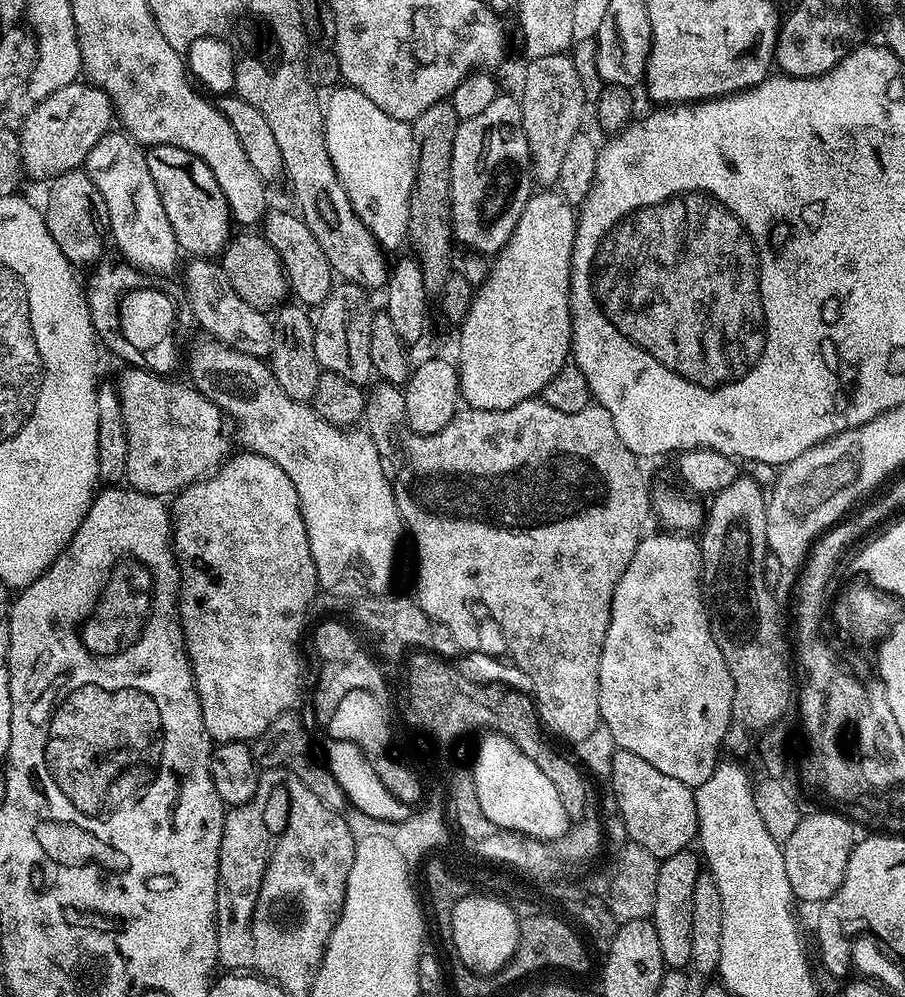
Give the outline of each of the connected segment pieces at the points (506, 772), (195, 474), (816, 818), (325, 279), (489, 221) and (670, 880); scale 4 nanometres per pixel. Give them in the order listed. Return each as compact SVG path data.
M491 730L485 731L476 748L476 757L472 760L470 775L474 782L474 790L478 794L478 806L482 806L482 814L498 830L520 833L521 836L528 836L530 839L552 841L566 834L570 826L566 806L562 806L562 798L558 798L558 790L530 758L517 748L516 743L509 740L507 736Z
M143 366L128 368L115 381L116 392L120 396L120 409L126 426L128 443L128 471L126 480L139 492L168 498L188 487L189 484L203 480L224 463L228 452L228 436L224 433L226 417L220 407L201 392L187 383L175 384L172 378L165 378Z
M812 812L804 814L795 827L794 832L782 843L784 861L786 862L786 878L790 878L793 897L797 901L805 900L808 904L823 905L842 886L842 878L846 874L846 862L850 862L850 854L856 845L858 833L852 829L853 821L847 815L839 816L836 812Z
M273 207L264 213L262 235L278 254L284 267L284 277L288 279L288 291L301 305L319 306L330 294L334 283L334 273L330 262L326 262L326 254L322 254L322 246L310 234L310 226L295 211L287 212L284 208Z
M498 94L482 114L459 121L448 170L452 234L465 249L495 254L512 237L524 209L524 179L530 176L530 153L522 126L524 115L515 95Z
M685 850L661 860L658 870L658 886L654 890L654 910L650 919L658 934L658 946L662 950L662 958L668 968L687 969L692 963L690 954L692 898L694 882L698 882L702 871L701 857L695 851L693 852Z

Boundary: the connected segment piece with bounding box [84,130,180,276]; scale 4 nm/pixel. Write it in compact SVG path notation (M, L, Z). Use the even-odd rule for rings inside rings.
M113 130L104 135L84 163L84 171L106 202L109 235L127 263L151 275L168 276L178 262L180 247L150 177L145 151L127 133Z

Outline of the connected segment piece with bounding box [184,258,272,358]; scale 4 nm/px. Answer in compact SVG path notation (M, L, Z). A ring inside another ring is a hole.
M192 258L184 268L184 288L188 291L188 304L192 307L192 316L205 328L211 339L220 341L221 344L230 346L239 352L245 352L251 356L267 357L270 350L272 320L261 309L250 306L236 293L234 286L226 278L226 274L220 269L219 263L212 258Z

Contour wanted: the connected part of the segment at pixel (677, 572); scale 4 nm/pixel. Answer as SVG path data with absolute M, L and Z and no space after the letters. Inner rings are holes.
M659 531L653 536L648 534L641 539L640 545L634 550L634 558L630 558L630 566L626 566L626 570L614 590L612 613L600 659L600 719L603 727L608 728L610 734L614 734L614 742L619 751L638 754L638 758L650 762L650 766L654 766L654 770L662 770L662 774L670 774L670 778L678 778L678 782L695 790L698 786L702 786L702 782L706 782L706 778L710 778L716 773L718 757L721 755L721 753L719 754L720 743L723 742L728 728L733 727L734 678L730 674L726 658L712 633L710 608L706 603L705 589L702 587L699 543L691 535L679 531Z

